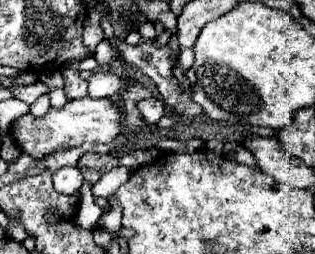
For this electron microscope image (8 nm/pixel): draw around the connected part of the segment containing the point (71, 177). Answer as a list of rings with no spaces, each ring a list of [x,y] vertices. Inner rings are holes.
[[[64,166],[60,170],[54,172],[54,188],[62,194],[78,194],[80,186],[82,186],[82,172],[78,166]]]

